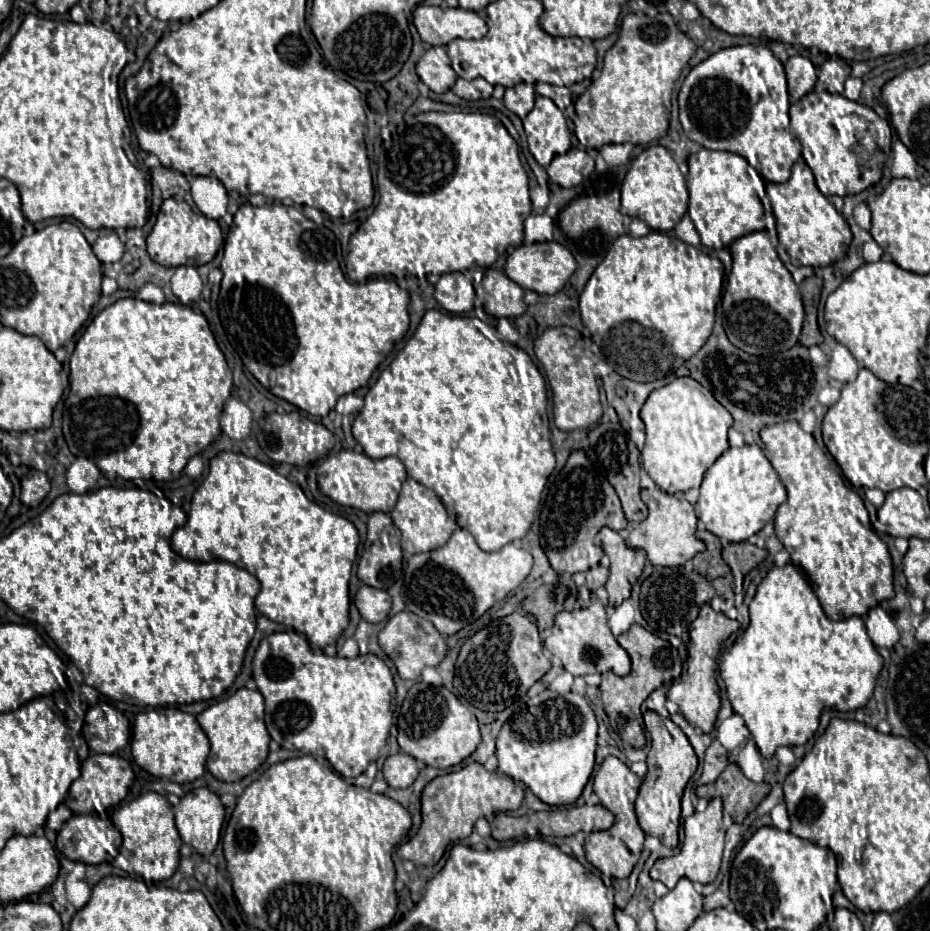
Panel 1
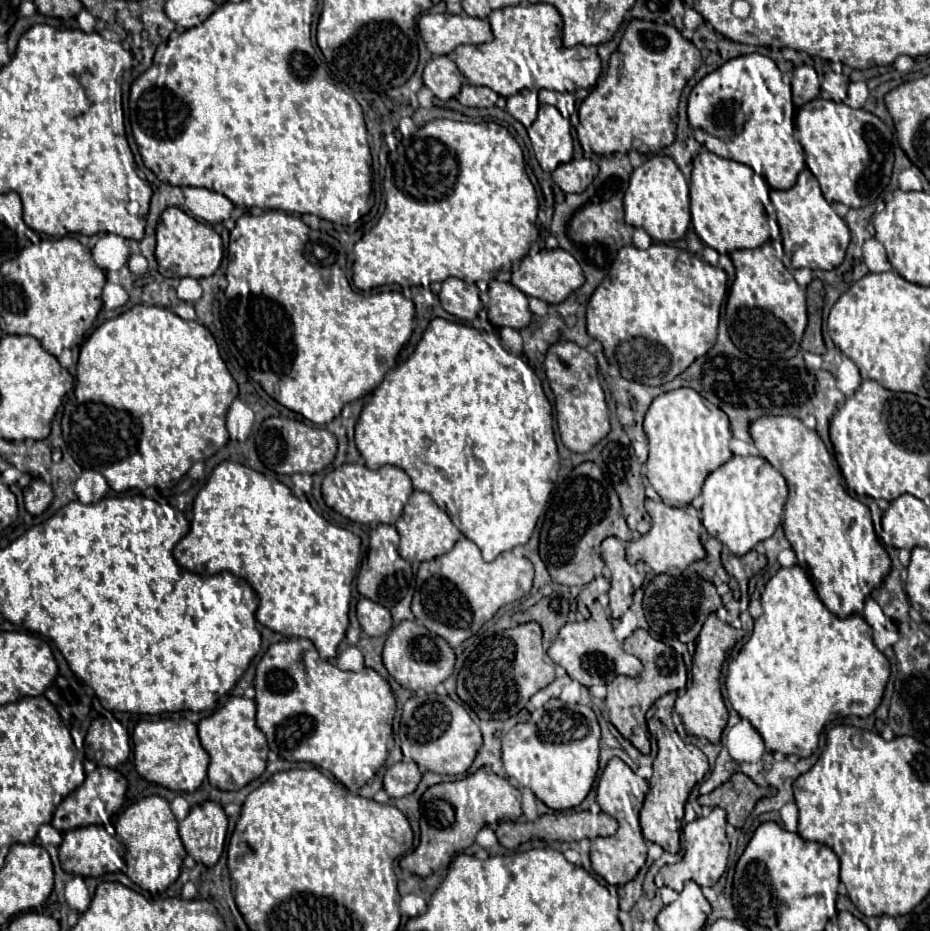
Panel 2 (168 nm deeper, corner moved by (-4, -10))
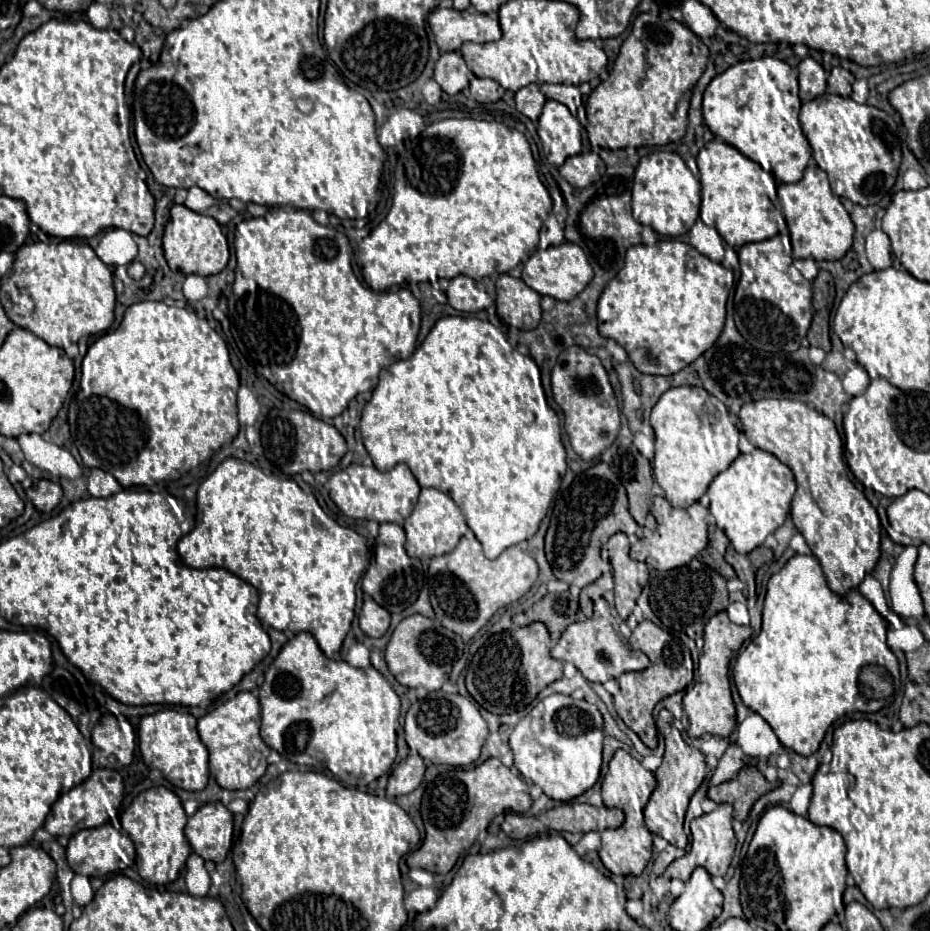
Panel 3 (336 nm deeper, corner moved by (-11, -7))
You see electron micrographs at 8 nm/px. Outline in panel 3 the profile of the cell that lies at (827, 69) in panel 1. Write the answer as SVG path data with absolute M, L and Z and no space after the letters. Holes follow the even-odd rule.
M836 66L829 73L826 93L847 97L852 92L852 84L854 81L855 77L850 71L841 66Z

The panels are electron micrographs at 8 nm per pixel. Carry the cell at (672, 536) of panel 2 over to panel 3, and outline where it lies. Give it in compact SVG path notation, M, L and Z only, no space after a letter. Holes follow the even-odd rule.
M655 497L651 513L657 519L657 529L649 539L639 539L635 545L631 545L631 557L635 561L645 561L653 569L667 571L687 565L707 547L707 509L699 503L693 503L689 509L675 509L667 499Z

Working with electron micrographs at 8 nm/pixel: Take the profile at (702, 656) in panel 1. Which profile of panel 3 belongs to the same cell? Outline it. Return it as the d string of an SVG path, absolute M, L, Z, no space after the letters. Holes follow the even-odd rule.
M717 613L709 619L705 625L705 645L703 645L697 676L697 683L693 684L693 689L685 691L683 697L683 709L689 717L689 737L701 737L703 733L709 735L719 735L719 737L729 737L731 731L735 729L735 705L731 699L731 683L729 683L729 659L733 653L739 651L745 639L751 637L751 627L741 627L729 621L727 613Z

